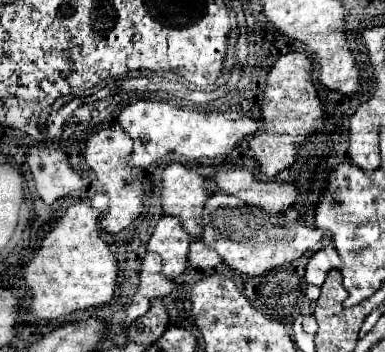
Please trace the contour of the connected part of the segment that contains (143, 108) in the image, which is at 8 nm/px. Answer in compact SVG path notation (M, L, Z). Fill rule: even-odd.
M139 100L127 106L119 114L119 124L135 142L131 166L139 166L143 170L147 170L151 164L155 164L157 160L161 160L171 152L191 158L227 156L233 148L239 146L243 138L249 138L259 132L259 122L241 112L181 110L167 102L153 102L153 100Z

